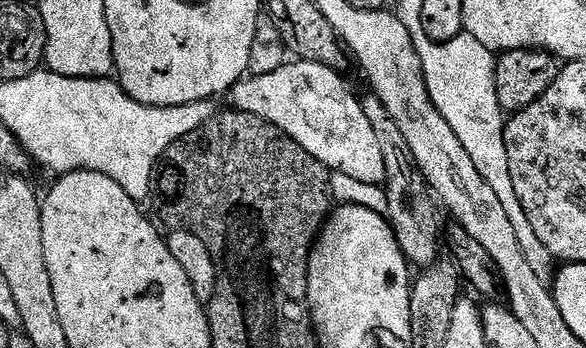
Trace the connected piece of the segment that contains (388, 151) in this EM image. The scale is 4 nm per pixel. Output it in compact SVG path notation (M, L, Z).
M367 93L367 96L364 94L361 102L365 117L369 117L373 125L373 134L377 136L381 154L385 156L385 190L388 199L385 218L390 223L397 237L397 245L403 250L408 264L412 268L419 267L418 269L434 267L441 259L441 227L439 231L439 215L435 212L437 203L431 188L427 186L427 178L423 176L422 169L409 149L409 141L405 141L405 133L401 133L397 121L389 117L389 109L385 109L385 105L373 93Z

